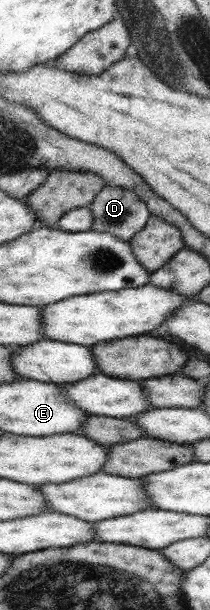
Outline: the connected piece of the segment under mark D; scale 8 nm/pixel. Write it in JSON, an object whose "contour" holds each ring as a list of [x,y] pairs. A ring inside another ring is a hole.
{"contour":[[[105,185],[88,207],[92,213],[91,231],[112,234],[122,242],[129,242],[133,236],[141,232],[151,215],[149,207],[141,201],[136,193],[130,189],[110,187],[110,185]]]}

